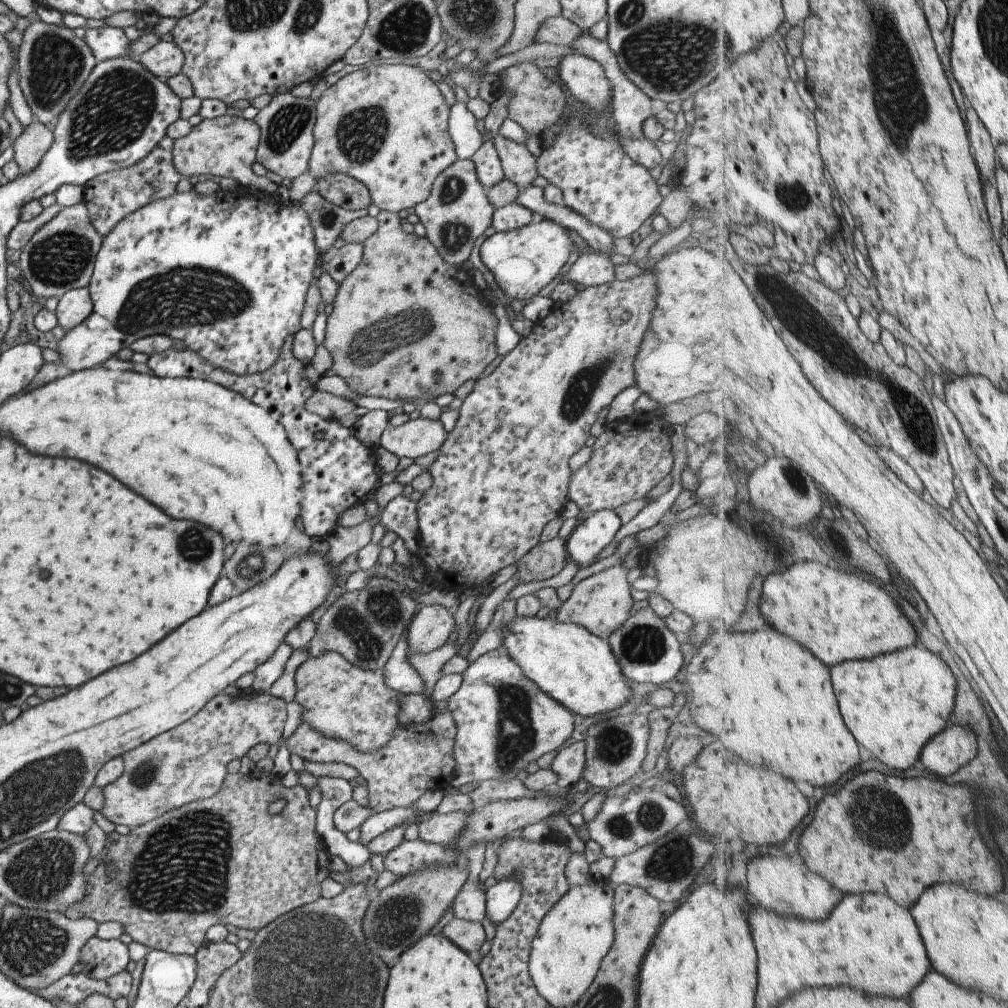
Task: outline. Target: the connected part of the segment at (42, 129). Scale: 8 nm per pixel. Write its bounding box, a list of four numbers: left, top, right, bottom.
[14,118,54,174]

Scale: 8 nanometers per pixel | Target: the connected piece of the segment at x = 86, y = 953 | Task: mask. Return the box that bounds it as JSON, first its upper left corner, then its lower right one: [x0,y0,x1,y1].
[80,935,130,980]

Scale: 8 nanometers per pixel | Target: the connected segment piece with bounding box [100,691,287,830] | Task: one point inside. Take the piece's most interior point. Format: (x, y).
(189, 763)

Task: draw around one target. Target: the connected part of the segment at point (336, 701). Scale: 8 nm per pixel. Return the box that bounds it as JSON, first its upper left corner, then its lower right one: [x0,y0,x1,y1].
[295,652,404,752]

